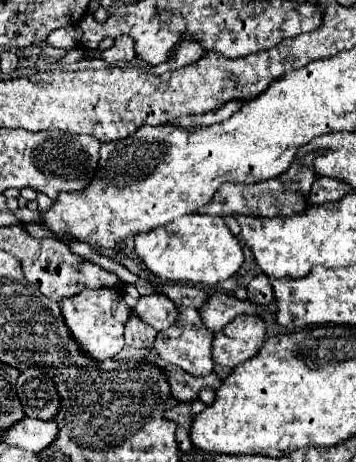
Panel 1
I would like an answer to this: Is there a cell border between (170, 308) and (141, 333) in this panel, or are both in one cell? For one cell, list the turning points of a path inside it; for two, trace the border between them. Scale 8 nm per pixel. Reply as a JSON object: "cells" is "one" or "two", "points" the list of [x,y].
{"cells":"two","points":[[132,312],[135,315],[138,315],[139,319],[143,320],[143,323],[150,324],[150,326],[153,326],[156,329],[156,332],[159,333]]}

